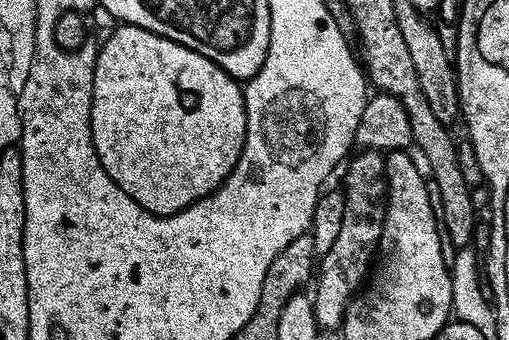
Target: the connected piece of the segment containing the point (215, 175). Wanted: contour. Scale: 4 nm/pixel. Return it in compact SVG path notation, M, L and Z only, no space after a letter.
M125 23L117 26L118 30L105 42L101 42L98 58L94 64L94 90L90 104L90 130L94 140L94 150L108 175L121 187L136 203L140 203L149 213L158 217L170 217L174 213L181 213L193 201L213 193L223 179L234 169L235 162L242 154L242 147L246 142L246 104L242 98L243 86L235 78L230 77L212 59L184 47L167 37L156 35L147 29Z

